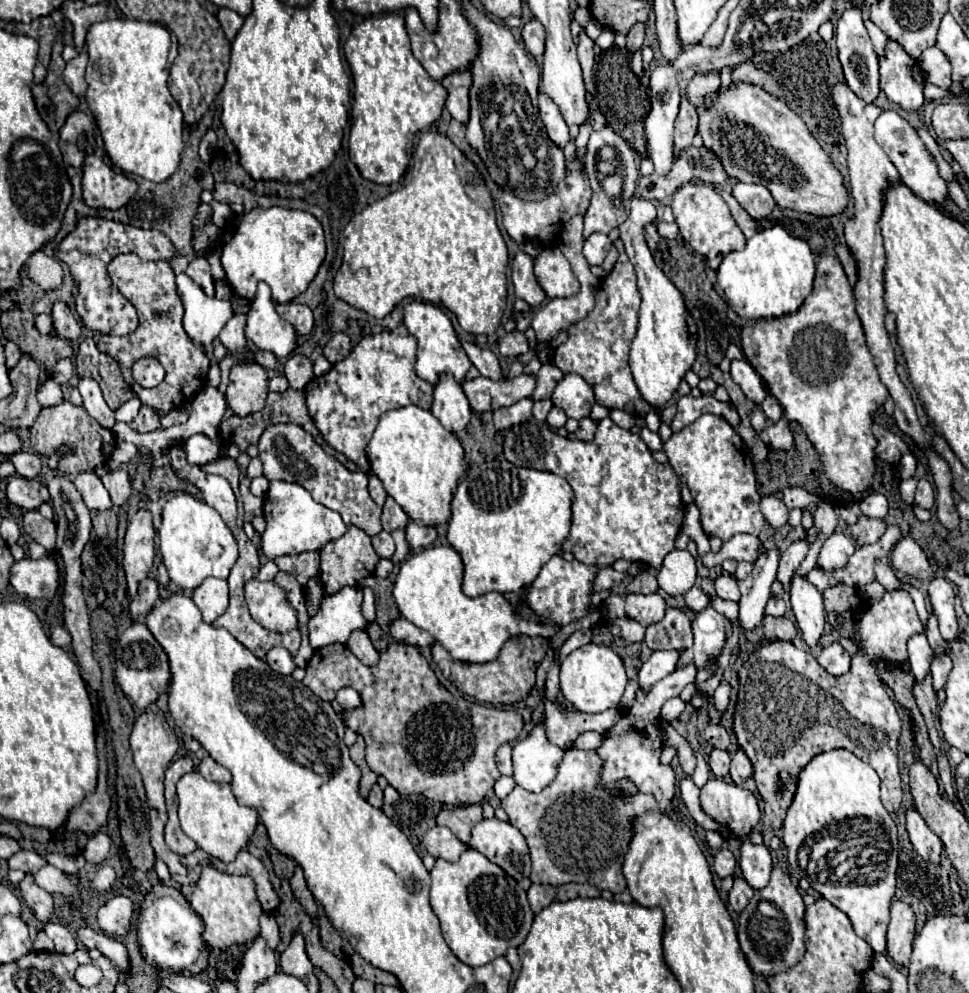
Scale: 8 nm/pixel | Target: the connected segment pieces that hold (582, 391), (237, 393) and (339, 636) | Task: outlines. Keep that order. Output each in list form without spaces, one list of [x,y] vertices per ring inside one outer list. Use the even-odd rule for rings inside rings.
[[[566,374],[555,387],[551,400],[554,406],[564,410],[568,418],[582,420],[584,416],[590,416],[594,392],[582,376]]]
[[[236,364],[230,370],[226,402],[238,416],[248,416],[264,408],[268,396],[268,374],[260,364]]]
[[[344,586],[336,594],[324,594],[314,616],[310,616],[310,646],[322,648],[328,644],[344,644],[354,630],[366,628],[362,616],[362,590]]]

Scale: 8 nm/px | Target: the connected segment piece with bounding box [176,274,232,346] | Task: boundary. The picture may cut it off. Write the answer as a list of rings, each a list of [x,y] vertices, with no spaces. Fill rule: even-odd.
[[[186,274],[176,276],[176,290],[184,304],[184,330],[202,346],[212,344],[218,338],[224,324],[232,318],[228,300],[208,298],[200,286],[196,286]]]

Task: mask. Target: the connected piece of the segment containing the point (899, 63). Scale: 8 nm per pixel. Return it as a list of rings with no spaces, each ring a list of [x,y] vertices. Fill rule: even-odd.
[[[896,40],[886,42],[884,56],[878,56],[880,62],[880,88],[886,96],[900,104],[902,108],[914,112],[924,104],[922,86],[924,74],[918,60],[914,60]]]

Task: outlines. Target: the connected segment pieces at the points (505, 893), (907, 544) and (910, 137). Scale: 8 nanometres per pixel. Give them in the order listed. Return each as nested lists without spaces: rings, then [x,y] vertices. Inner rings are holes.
[[[466,848],[458,862],[446,862],[438,858],[434,868],[430,870],[430,876],[432,876],[432,890],[430,890],[432,910],[442,924],[446,944],[464,964],[484,966],[492,962],[496,956],[504,956],[510,946],[520,946],[526,940],[534,920],[534,914],[526,900],[526,892],[520,890],[518,894],[518,882],[512,876],[508,876],[500,866],[490,862],[484,854],[480,854],[474,848]]]
[[[902,538],[894,546],[892,556],[890,556],[890,564],[898,572],[902,572],[910,578],[916,578],[916,580],[926,580],[932,574],[932,568],[926,560],[926,554],[922,552],[922,548],[912,538]]]
[[[886,110],[878,116],[876,120],[876,132],[874,132],[876,142],[884,148],[884,152],[888,154],[888,158],[894,162],[902,182],[916,194],[920,196],[924,202],[938,206],[944,204],[948,198],[948,184],[946,180],[938,174],[938,162],[934,160],[934,156],[928,152],[928,148],[924,146],[924,142],[920,140],[920,136],[916,134],[916,130],[910,126],[908,120],[904,120],[898,112],[894,110]]]

